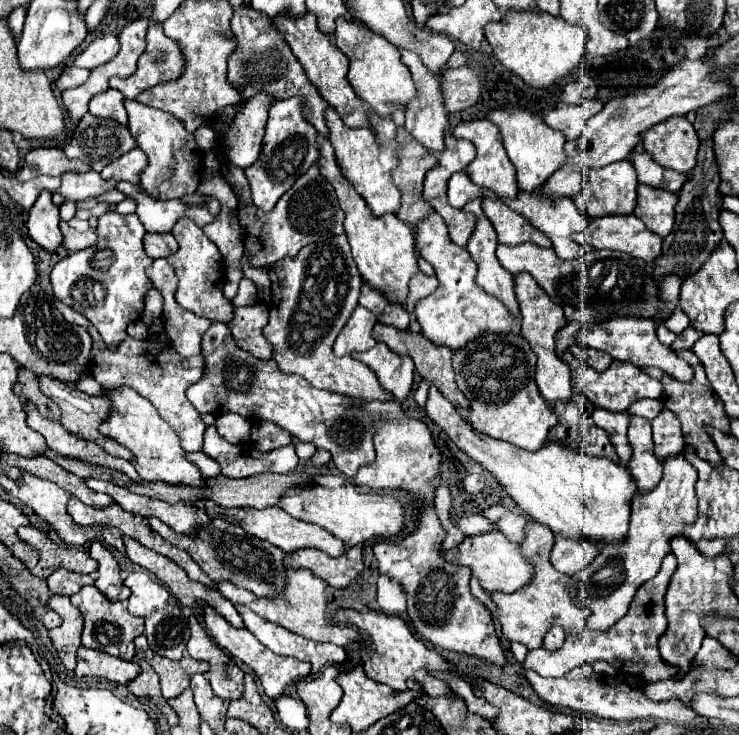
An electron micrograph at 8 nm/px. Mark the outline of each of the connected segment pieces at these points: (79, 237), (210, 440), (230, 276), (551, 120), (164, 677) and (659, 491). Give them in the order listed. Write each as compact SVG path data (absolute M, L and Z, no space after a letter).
M60 220L60 230L62 230L62 234L64 234L62 246L64 246L68 252L86 250L86 248L90 248L92 244L96 244L96 240L98 240L96 230L90 228L90 230L86 230L86 232L78 232L78 230L70 228L68 222L64 222L64 220Z
M216 426L206 428L204 452L220 462L222 474L230 478L248 478L262 472L292 472L298 466L294 444L276 448L272 452L260 452L256 446L238 446L224 440Z
M214 176L212 180L198 186L200 192L214 196L220 202L220 216L204 228L204 234L218 244L218 250L224 256L226 262L226 279L223 286L223 293L226 298L232 300L238 291L240 278L240 258L244 254L244 242L242 242L242 228L236 218L238 200L228 186L228 182L220 176Z
M584 100L582 104L574 104L574 106L560 106L544 114L544 122L550 128L560 130L566 136L566 140L576 140L576 136L584 132L584 124L596 112L600 112L602 106L604 104L600 100Z
M144 634L136 637L136 656L140 660L146 660L156 670L156 674L160 676L160 684L162 684L162 696L166 700L176 698L184 688L188 688L192 674L208 672L210 668L206 662L198 662L192 656L184 656L180 662L172 662L168 658L162 658L150 652Z
M684 452L670 456L664 464L664 476L650 492L638 492L632 498L632 518L626 544L622 548L604 548L586 568L572 576L568 592L578 606L590 610L588 626L596 630L608 630L626 612L634 592L656 576L666 554L670 554L670 540L684 532L688 524L696 522L696 468L688 464Z

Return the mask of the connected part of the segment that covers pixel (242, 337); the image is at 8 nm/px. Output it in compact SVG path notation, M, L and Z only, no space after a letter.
M234 308L234 318L228 328L236 344L254 356L270 358L272 346L262 336L262 328L268 324L268 308Z

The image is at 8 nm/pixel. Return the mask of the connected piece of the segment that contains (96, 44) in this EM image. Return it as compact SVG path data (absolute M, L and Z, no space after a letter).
M106 34L102 38L96 38L94 42L90 42L90 46L78 54L78 58L74 60L74 66L78 68L96 68L102 66L106 62L110 62L120 50L120 42L116 34Z

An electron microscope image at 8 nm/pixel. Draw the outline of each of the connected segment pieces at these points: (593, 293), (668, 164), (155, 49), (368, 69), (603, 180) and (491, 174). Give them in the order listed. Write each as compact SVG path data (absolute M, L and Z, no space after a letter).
M524 242L518 246L498 244L496 256L510 274L520 274L520 272L532 274L532 278L540 284L540 288L544 288L550 300L556 306L564 308L568 320L588 322L590 318L596 316L652 318L658 306L660 288L656 288L652 280L652 264L640 262L628 254L596 250L574 260L560 260L552 248L540 248L536 244Z
M674 116L662 124L656 124L642 134L642 144L660 166L692 176L700 138L684 116Z
M150 24L148 34L146 34L146 50L138 60L138 70L130 78L112 78L110 88L122 92L126 98L136 98L140 92L144 92L152 86L176 80L176 76L182 76L184 68L186 68L186 60L182 56L182 50L178 48L178 44L174 44L174 40L164 36L162 24Z
M338 18L336 20L336 46L348 56L350 60L350 72L348 80L354 88L354 92L372 106L372 110L386 118L394 114L394 110L406 110L406 104L416 98L414 82L410 78L408 68L400 60L400 52L394 44L390 44L384 36L368 30L364 24L356 24L352 20Z
M620 160L614 164L608 164L598 170L590 170L588 182L584 184L580 196L574 198L578 210L586 214L588 218L604 218L604 216L628 216L634 210L636 204L636 172L634 166L628 160Z
M472 120L466 124L458 124L452 134L456 138L466 138L476 146L476 158L472 160L472 164L466 168L466 174L470 176L470 180L478 186L484 186L488 190L492 190L496 196L500 198L516 198L518 184L514 178L514 166L506 156L506 150L502 148L500 136L498 136L498 128L490 122L490 120Z

